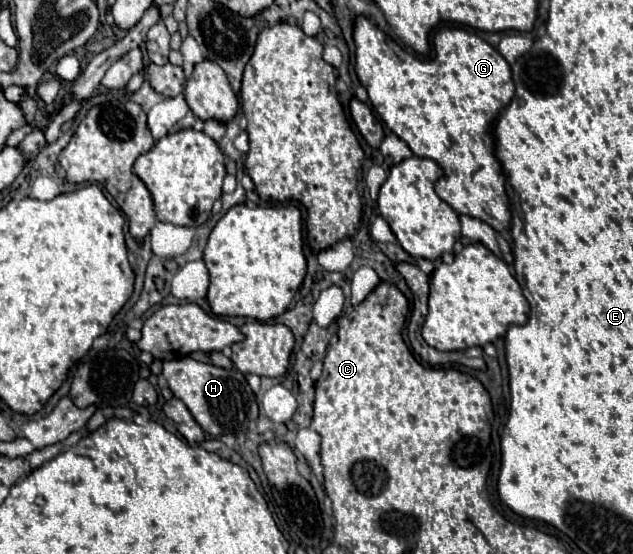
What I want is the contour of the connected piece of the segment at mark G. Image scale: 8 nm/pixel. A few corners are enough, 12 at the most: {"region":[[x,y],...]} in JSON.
{"region":[[355,16],[379,118],[455,212],[511,224],[491,126],[505,58],[461,28],[417,58]]}

